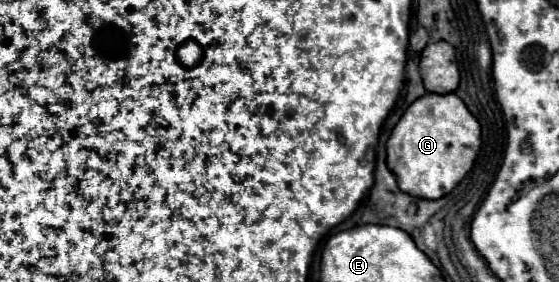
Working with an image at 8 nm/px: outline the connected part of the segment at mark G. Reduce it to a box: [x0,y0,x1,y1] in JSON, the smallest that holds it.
[387,94,481,200]

